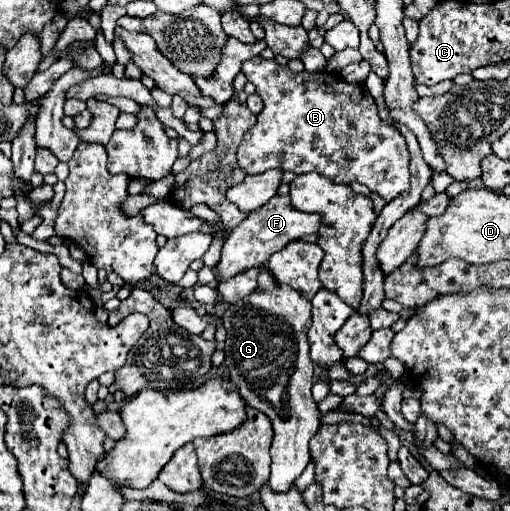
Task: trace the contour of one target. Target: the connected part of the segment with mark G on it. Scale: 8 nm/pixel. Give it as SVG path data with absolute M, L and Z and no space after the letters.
M261 269L259 275L259 289L251 293L249 297L233 303L227 307L223 315L223 325L227 329L225 339L225 365L229 369L229 375L233 377L235 385L239 387L241 397L249 407L255 407L263 411L271 423L273 423L273 443L271 443L271 477L267 481L269 489L275 493L289 491L293 481L305 471L309 457L309 439L319 429L321 413L311 397L311 385L313 385L313 363L309 361L309 321L311 321L311 301L307 301L301 293L295 289L289 289L289 285L275 285L275 279L269 277L269 269Z

